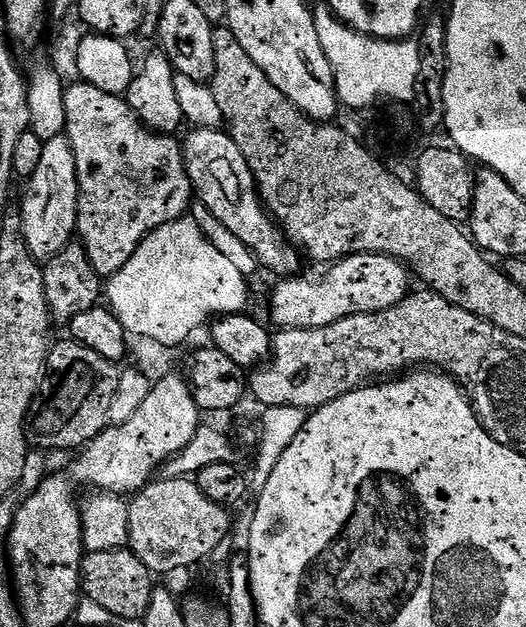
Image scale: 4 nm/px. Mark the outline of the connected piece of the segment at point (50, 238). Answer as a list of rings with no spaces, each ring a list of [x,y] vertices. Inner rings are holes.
[[[65,134],[44,142],[44,154],[40,166],[28,181],[30,192],[22,199],[22,224],[28,249],[35,259],[45,261],[71,246],[78,229],[78,173],[72,145]]]

